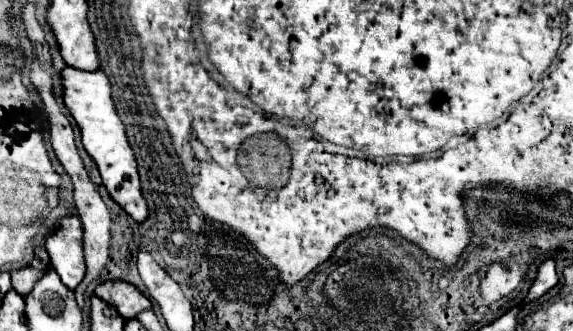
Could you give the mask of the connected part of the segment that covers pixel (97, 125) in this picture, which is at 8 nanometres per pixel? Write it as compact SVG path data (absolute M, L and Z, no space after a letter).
M64 68L62 70L62 98L64 98L64 106L68 108L70 116L76 120L80 128L82 146L88 152L88 156L96 162L110 198L118 202L120 208L128 216L132 216L136 222L144 222L148 216L148 206L140 192L140 178L138 178L134 152L126 140L124 124L120 122L112 96L110 96L108 78L100 70L82 72L76 68Z

